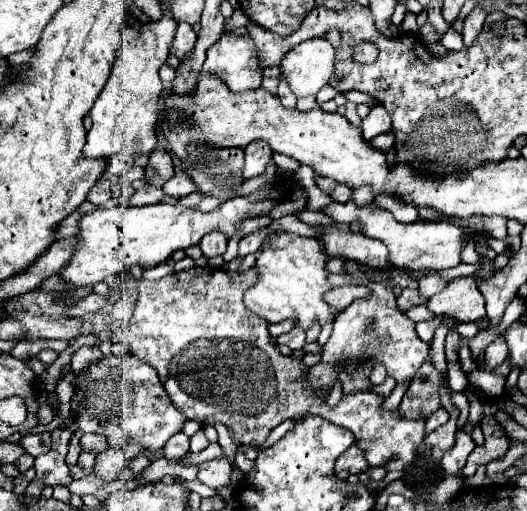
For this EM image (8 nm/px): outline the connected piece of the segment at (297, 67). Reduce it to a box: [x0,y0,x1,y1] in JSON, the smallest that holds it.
[279,38,335,98]

